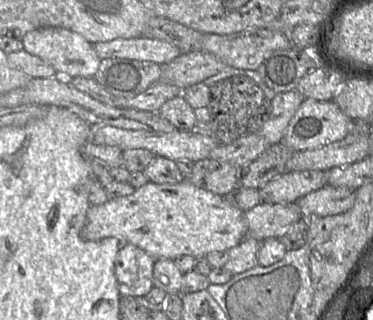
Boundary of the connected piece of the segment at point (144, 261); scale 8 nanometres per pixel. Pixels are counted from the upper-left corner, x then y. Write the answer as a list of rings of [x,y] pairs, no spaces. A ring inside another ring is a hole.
[[[122,243],[116,256],[115,276],[121,296],[144,297],[152,289],[156,259],[143,249]]]

